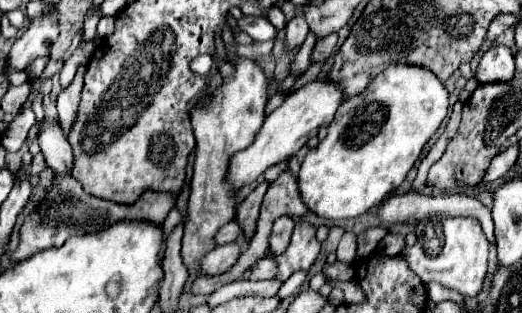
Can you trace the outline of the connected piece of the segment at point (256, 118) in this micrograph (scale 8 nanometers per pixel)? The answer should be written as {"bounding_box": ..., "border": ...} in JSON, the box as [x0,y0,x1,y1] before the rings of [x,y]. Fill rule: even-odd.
{"bounding_box":[182,57,268,275],"border":[[[240,57],[236,63],[236,73],[224,85],[214,91],[202,107],[192,109],[192,125],[196,137],[196,161],[192,191],[188,199],[188,217],[184,221],[184,239],[182,239],[182,259],[190,275],[204,275],[200,259],[216,247],[214,235],[222,225],[234,219],[236,213],[236,189],[228,179],[228,161],[234,153],[246,149],[258,135],[264,123],[264,107],[268,101],[266,95],[268,81],[258,63]]]}

